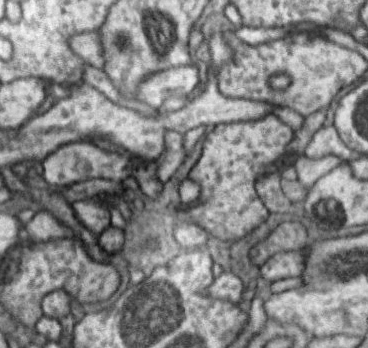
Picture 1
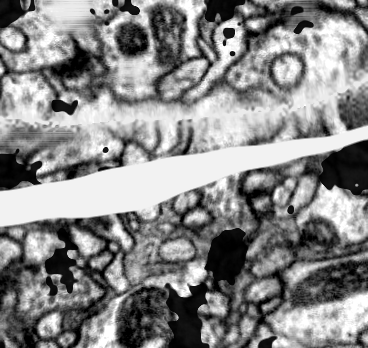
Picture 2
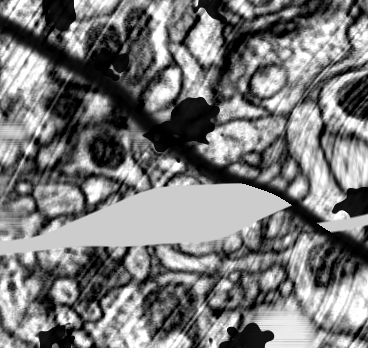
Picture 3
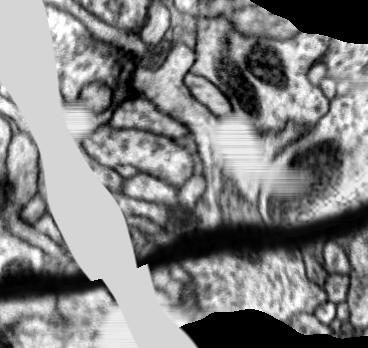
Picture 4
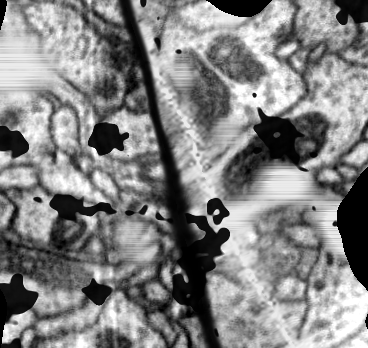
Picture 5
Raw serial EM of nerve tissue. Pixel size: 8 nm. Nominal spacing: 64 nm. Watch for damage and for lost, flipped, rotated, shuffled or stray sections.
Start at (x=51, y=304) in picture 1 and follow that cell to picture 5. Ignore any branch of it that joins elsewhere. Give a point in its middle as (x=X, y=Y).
(x=291, y=286)

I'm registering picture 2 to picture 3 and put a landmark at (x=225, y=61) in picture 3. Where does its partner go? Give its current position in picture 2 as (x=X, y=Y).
(x=249, y=49)

